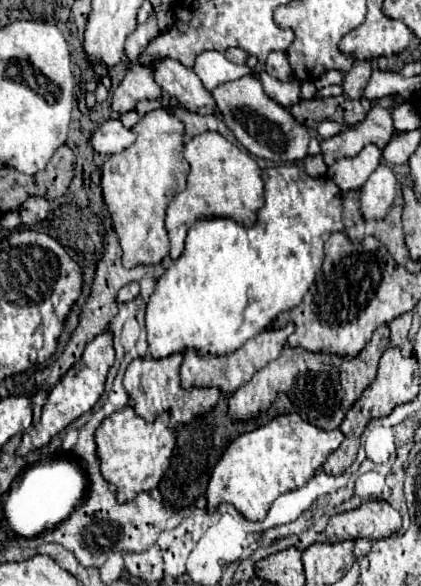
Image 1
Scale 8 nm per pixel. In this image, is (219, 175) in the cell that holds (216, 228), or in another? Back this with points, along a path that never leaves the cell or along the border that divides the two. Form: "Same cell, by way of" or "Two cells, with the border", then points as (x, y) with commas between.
Two cells, with the border (184, 251), (188, 231), (196, 221), (200, 219), (230, 218), (244, 227), (251, 227), (256, 223), (257, 214)

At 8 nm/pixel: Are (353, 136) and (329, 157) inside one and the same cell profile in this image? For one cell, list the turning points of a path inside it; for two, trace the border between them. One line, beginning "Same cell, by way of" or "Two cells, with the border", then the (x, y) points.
Same cell, by way of (342, 150)

